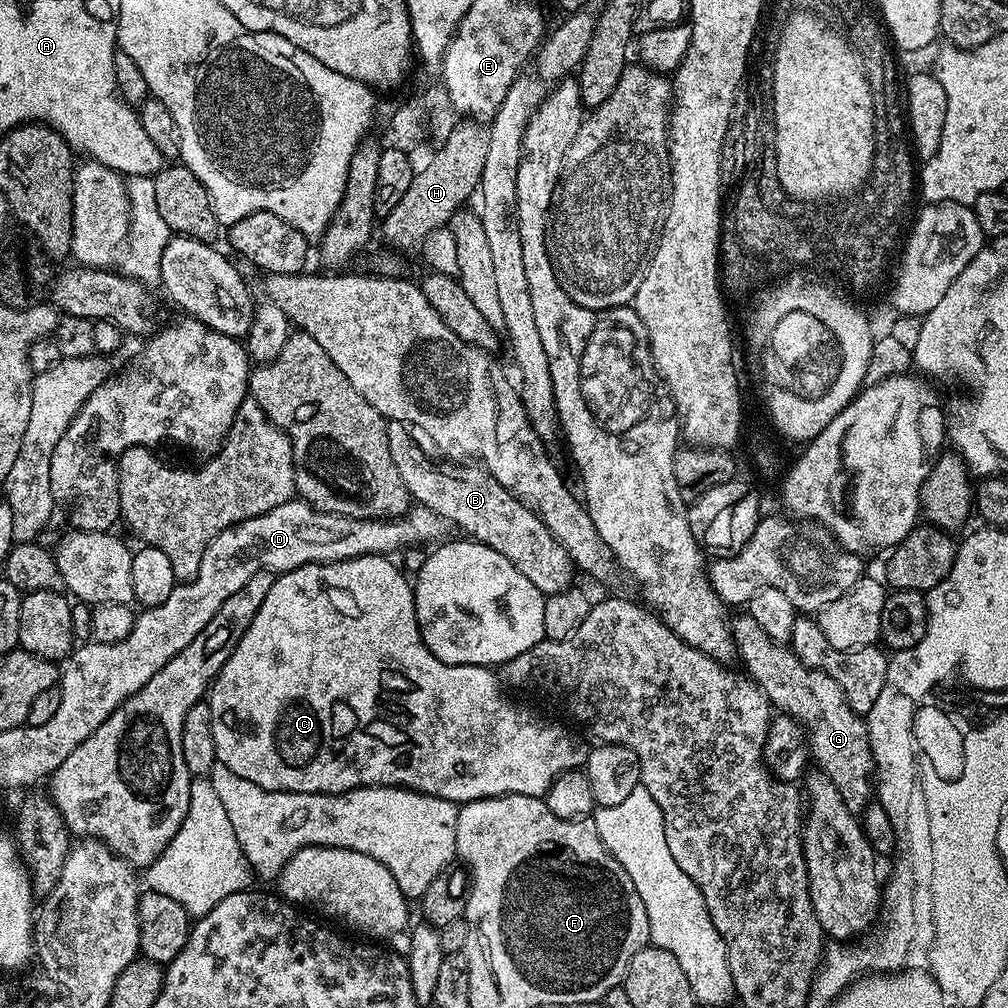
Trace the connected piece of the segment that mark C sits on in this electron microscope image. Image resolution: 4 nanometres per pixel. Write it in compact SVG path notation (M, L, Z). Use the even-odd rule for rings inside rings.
M359 556L353 560L339 560L333 564L307 564L289 572L281 572L273 579L270 594L266 594L266 602L262 602L262 606L258 606L258 614L254 614L254 622L250 622L250 626L246 630L246 634L242 634L234 654L230 654L230 658L226 658L222 670L216 675L216 679L212 681L206 693L206 703L210 706L210 726L214 730L214 750L216 751L217 761L230 766L230 770L234 770L234 774L238 774L238 778L246 778L246 782L254 782L254 786L262 786L266 790L274 790L275 792L325 792L331 796L336 796L339 792L348 792L351 788L374 788L377 786L382 788L409 788L422 794L454 800L457 805L467 804L470 800L481 800L491 796L509 796L510 794L544 798L550 790L551 784L564 771L583 769L588 763L589 745L584 745L566 725L559 724L556 720L547 720L546 717L539 716L534 709L523 708L522 705L508 700L507 694L509 695L509 693L502 687L499 675L491 667L482 664L447 664L438 658L434 658L434 654L430 654L430 650L422 642L422 634L416 621L416 594L413 581L409 577L407 580L400 573L399 566L391 564L390 561L391 559L388 556Z

